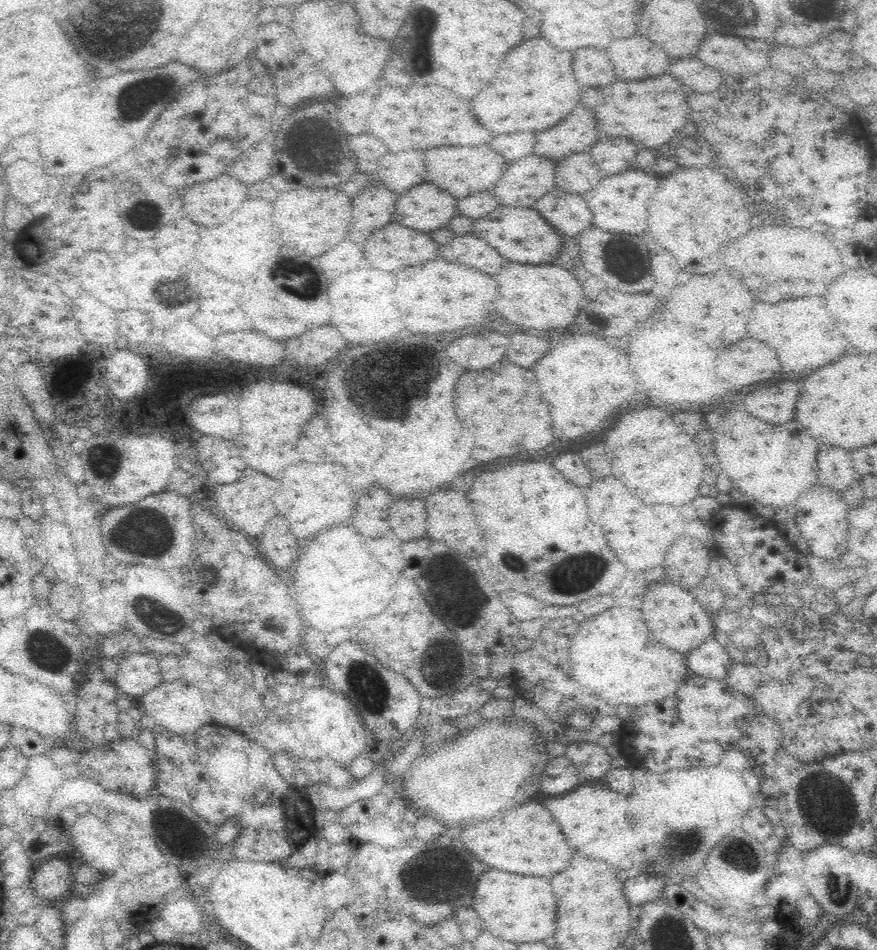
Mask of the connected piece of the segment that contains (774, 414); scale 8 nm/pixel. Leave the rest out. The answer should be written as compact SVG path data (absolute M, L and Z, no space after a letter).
M782 380L768 388L760 388L750 392L744 398L744 406L750 414L760 420L768 420L774 424L784 424L794 418L796 402L800 396L798 382Z

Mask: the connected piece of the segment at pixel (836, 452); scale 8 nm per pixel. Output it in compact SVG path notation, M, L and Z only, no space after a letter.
M820 444L818 446L818 475L820 483L842 492L859 479L852 472L852 460L848 450Z

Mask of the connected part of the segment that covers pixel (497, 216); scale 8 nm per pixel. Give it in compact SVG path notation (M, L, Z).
M500 206L486 216L475 219L472 235L485 240L506 260L533 265L555 264L560 249L564 248L564 236L554 230L543 216L532 207Z

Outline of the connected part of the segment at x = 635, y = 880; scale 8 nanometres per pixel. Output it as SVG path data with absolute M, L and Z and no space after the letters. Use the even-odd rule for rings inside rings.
M644 872L635 876L626 875L624 878L624 896L628 904L636 911L643 904L662 897L664 888L668 885L664 876Z

